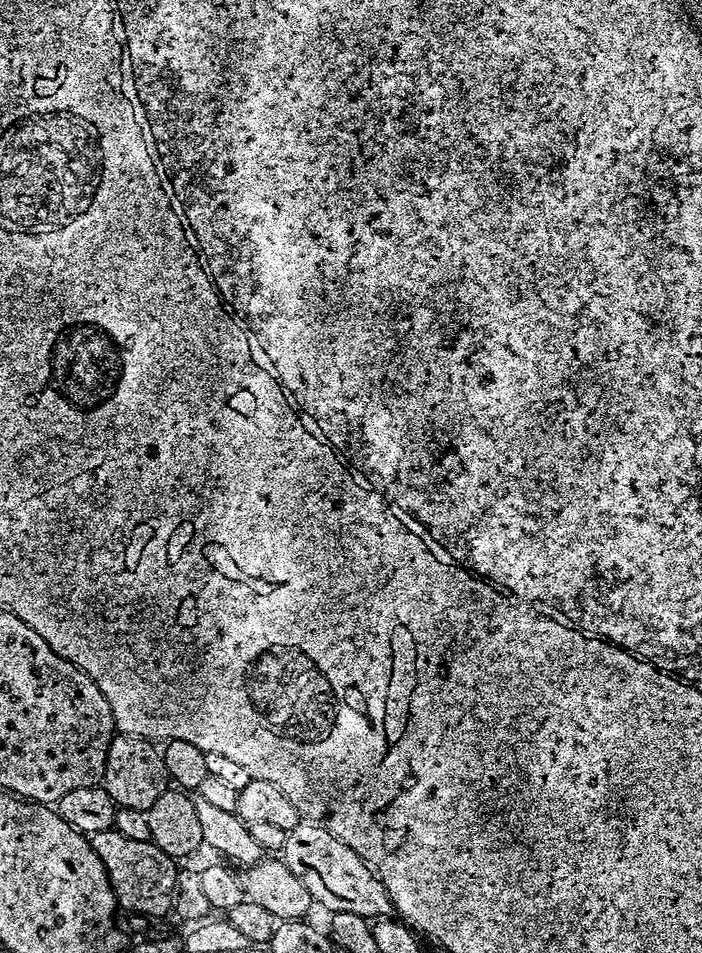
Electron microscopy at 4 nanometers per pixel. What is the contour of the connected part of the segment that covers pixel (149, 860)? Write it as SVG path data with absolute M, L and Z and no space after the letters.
M115 827L102 830L91 836L92 849L102 862L112 883L112 891L116 894L116 903L128 912L137 912L140 916L164 916L173 911L176 902L176 877L178 875L177 861L170 854L166 854L151 840L137 842L135 838L125 838L116 832Z

